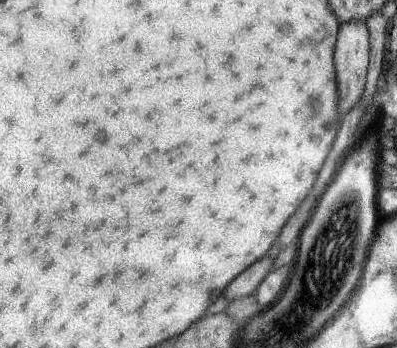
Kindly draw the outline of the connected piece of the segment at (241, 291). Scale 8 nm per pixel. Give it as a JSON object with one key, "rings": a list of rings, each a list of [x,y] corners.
{"rings":[[[268,256],[263,257],[261,261],[254,262],[249,269],[245,269],[242,273],[239,273],[222,290],[221,296],[233,301],[251,293],[255,294],[257,286],[267,276],[272,265],[273,261]]]}

